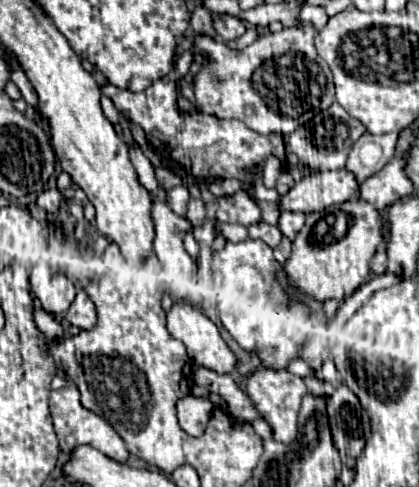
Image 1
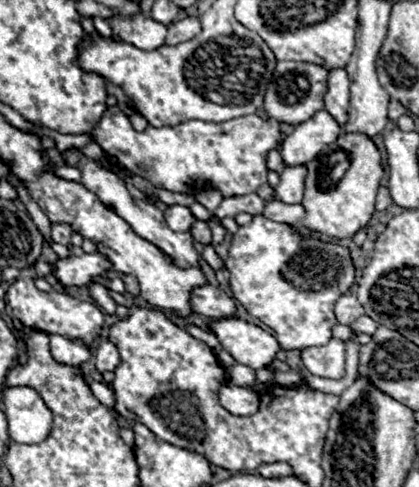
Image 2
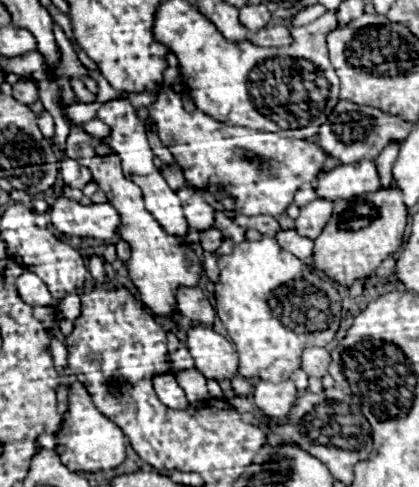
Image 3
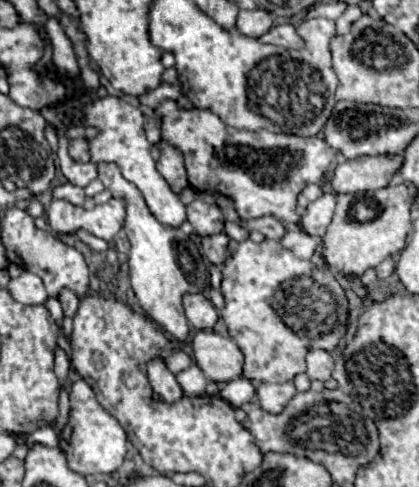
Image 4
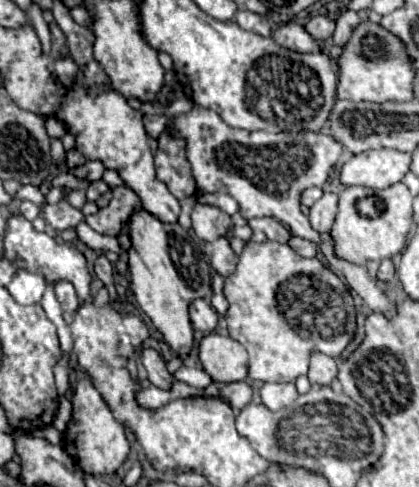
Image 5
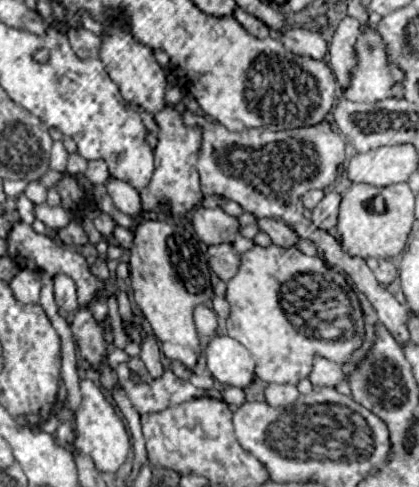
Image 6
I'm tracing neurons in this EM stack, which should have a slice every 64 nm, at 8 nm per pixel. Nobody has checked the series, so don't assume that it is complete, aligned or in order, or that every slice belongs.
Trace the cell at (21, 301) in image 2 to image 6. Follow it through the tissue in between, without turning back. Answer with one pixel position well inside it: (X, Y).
(36, 252)

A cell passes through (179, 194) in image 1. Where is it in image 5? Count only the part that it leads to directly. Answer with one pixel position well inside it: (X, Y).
(210, 224)

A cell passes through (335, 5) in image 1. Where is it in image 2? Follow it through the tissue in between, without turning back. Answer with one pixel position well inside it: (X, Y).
(222, 74)

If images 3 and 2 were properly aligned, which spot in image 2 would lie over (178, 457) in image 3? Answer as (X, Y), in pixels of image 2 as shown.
(261, 453)

